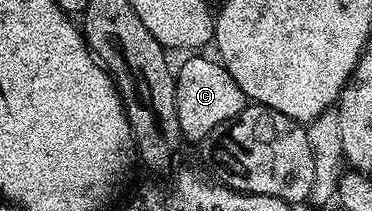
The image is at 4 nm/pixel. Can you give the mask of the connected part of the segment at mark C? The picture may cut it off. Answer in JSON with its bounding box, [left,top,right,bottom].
[174,55,248,142]

